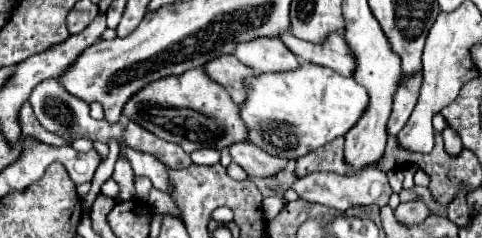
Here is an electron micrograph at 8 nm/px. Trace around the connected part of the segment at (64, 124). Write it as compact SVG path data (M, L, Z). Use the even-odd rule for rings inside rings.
M44 80L42 84L38 84L32 94L30 94L30 104L34 108L34 114L38 118L38 122L48 130L54 132L58 136L64 136L66 140L76 140L76 138L90 138L90 140L102 140L108 142L110 138L116 138L122 144L122 122L110 126L106 120L94 120L88 112L88 104L82 102L80 98L74 98L68 90L62 90L62 86L58 86L58 80Z

